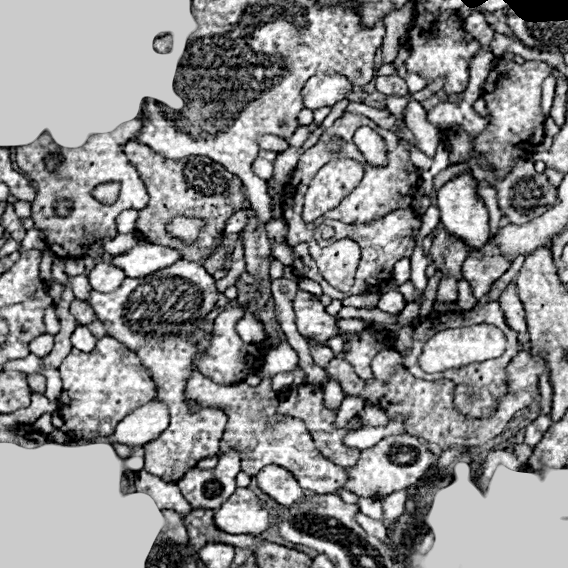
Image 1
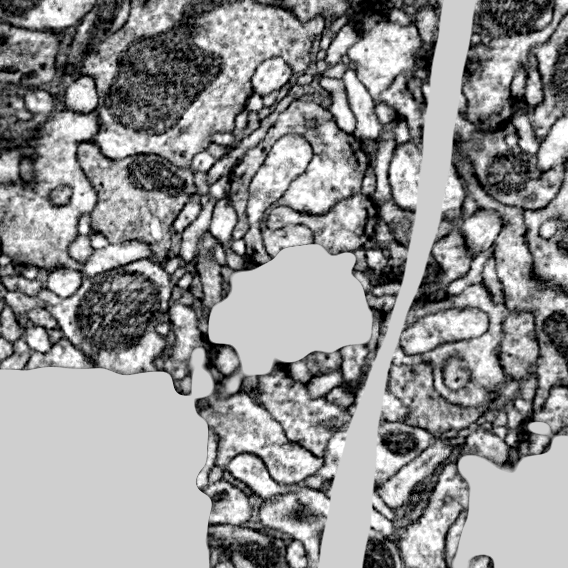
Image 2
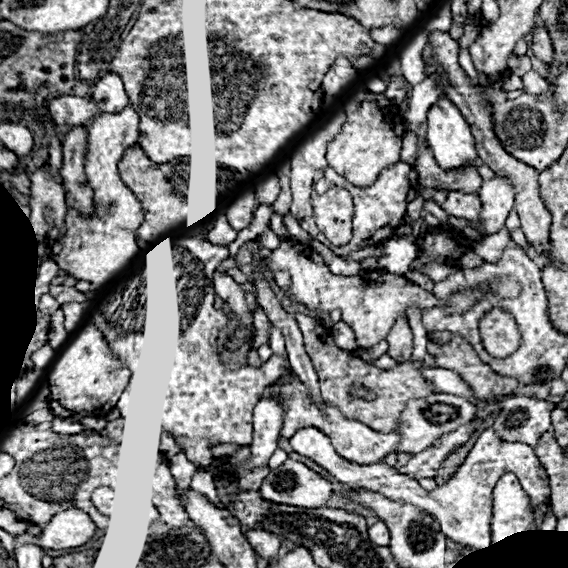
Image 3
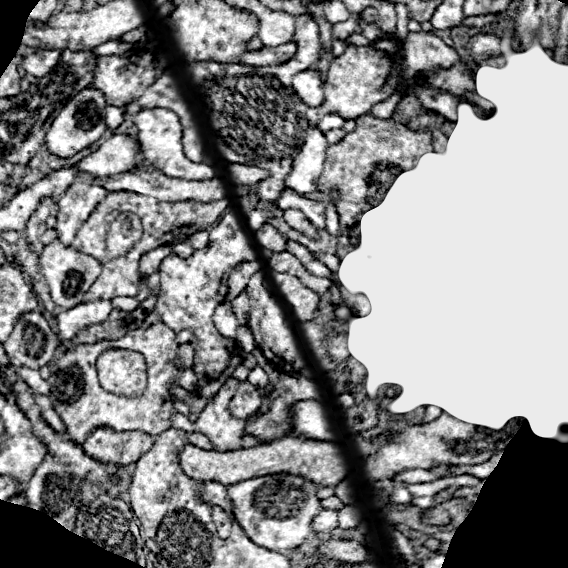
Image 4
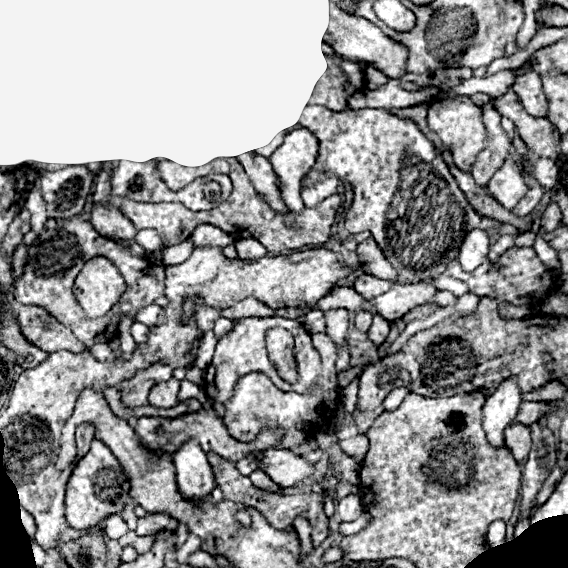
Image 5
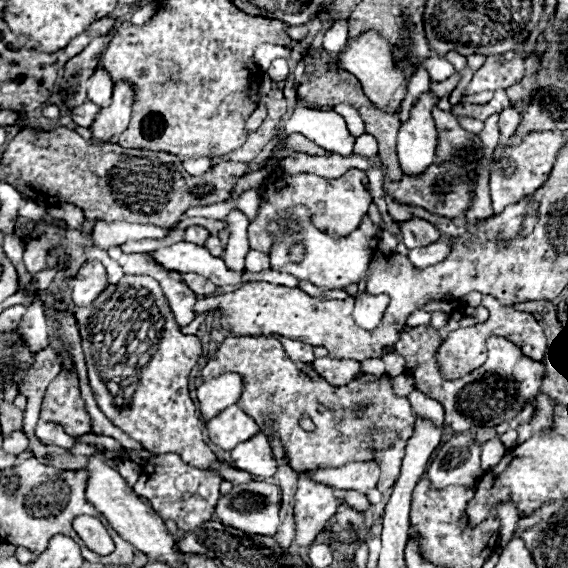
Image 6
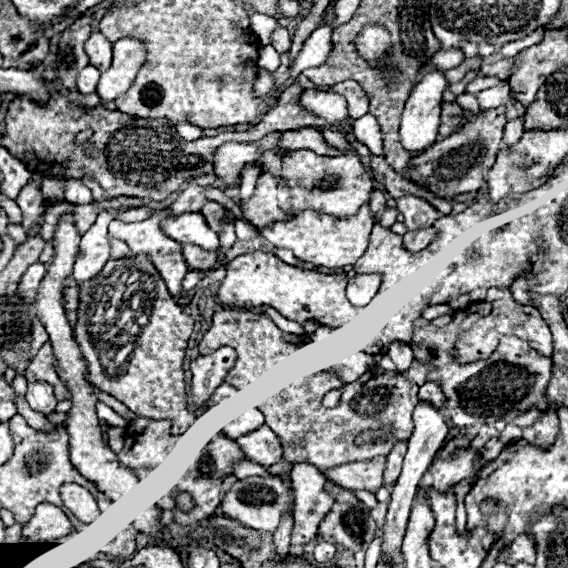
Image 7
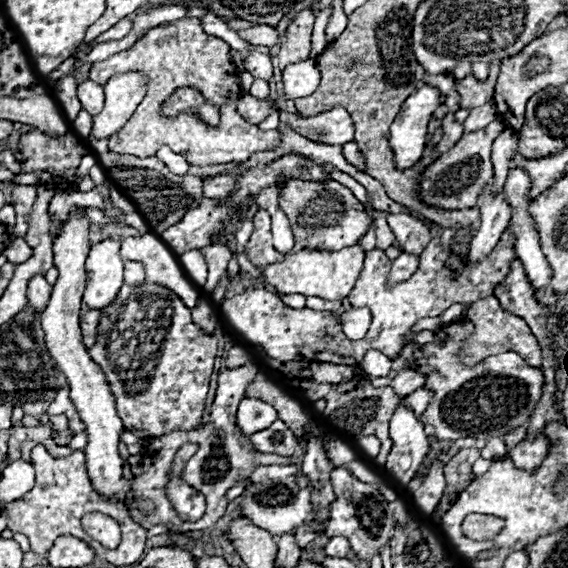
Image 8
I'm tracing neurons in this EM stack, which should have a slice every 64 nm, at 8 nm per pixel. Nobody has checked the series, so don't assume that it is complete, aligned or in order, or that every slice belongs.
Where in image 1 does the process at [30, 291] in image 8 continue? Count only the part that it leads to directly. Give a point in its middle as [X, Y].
[83, 340]

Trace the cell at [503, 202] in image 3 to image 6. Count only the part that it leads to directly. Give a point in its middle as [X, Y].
[422, 258]

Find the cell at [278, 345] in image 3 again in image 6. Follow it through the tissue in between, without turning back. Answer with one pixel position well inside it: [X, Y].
[230, 428]

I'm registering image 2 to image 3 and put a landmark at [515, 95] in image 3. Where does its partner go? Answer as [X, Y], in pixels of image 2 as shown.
[507, 139]

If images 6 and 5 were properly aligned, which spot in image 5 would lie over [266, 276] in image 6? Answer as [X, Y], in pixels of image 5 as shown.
[303, 310]

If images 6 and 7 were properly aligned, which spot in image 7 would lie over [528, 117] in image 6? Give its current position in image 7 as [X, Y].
[533, 106]

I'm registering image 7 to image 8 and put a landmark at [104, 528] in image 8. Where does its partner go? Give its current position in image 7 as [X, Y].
[83, 501]

